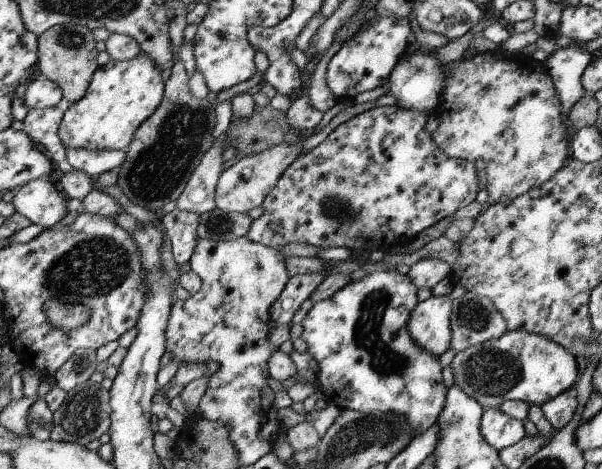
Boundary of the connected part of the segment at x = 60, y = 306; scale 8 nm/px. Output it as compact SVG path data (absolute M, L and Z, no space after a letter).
M57 299L46 300L42 306L48 324L52 324L54 328L68 332L68 330L76 330L80 326L84 326L90 318L90 312L82 306L82 304L65 304L58 302Z

